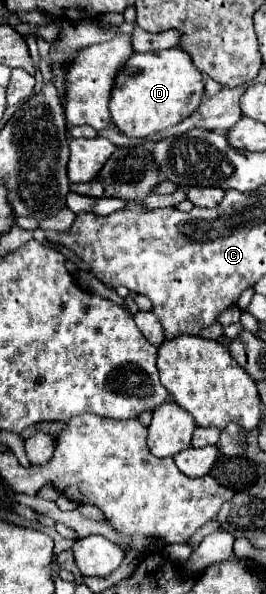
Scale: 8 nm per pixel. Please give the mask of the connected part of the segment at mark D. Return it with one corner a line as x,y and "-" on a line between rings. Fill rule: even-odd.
180,48
132,54
118,70
110,94
110,118
124,136
144,138
180,124
198,110
204,94
202,74

